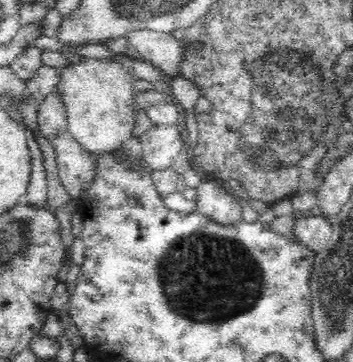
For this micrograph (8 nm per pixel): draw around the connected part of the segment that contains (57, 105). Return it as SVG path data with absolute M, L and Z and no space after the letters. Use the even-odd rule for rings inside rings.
M57 89L49 91L39 103L38 124L45 138L49 139L56 132L68 128L67 108L61 92Z

